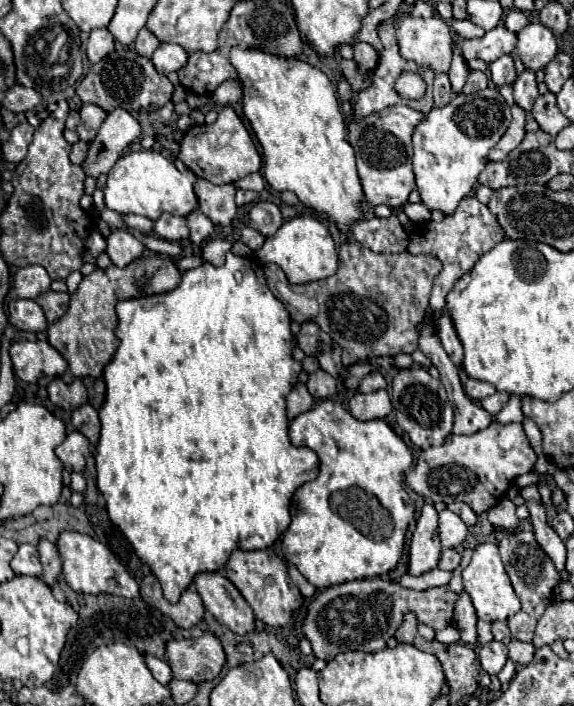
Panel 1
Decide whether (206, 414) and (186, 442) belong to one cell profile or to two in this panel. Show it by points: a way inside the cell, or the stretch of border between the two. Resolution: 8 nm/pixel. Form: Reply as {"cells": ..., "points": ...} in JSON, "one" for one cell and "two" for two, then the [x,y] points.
{"cells":"one","points":[[192,432]]}

